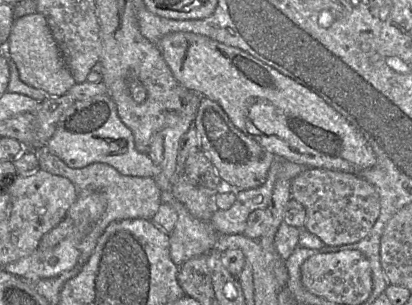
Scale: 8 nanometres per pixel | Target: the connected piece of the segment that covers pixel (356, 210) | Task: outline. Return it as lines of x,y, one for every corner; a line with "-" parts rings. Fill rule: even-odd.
309,168
291,181
291,197
306,210
304,228
320,238
325,246
354,244
364,239
380,215
380,199
375,187
357,174

